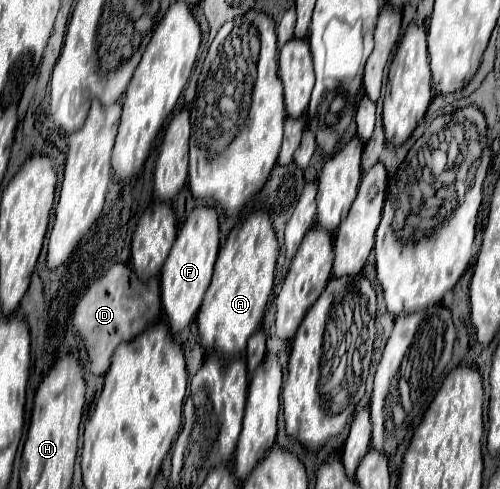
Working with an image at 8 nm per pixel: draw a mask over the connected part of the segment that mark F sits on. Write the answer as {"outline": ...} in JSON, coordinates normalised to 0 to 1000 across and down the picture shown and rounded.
{"outline":[[[394,421],[374,442],[366,466],[358,470],[354,491],[350,491],[350,499],[330,532],[326,556],[322,556],[322,622],[326,622],[326,605],[330,605],[326,634],[334,642],[342,683],[358,683],[390,650],[390,642],[406,618],[410,593],[422,581],[434,515],[438,515],[434,434],[414,421]]]}

